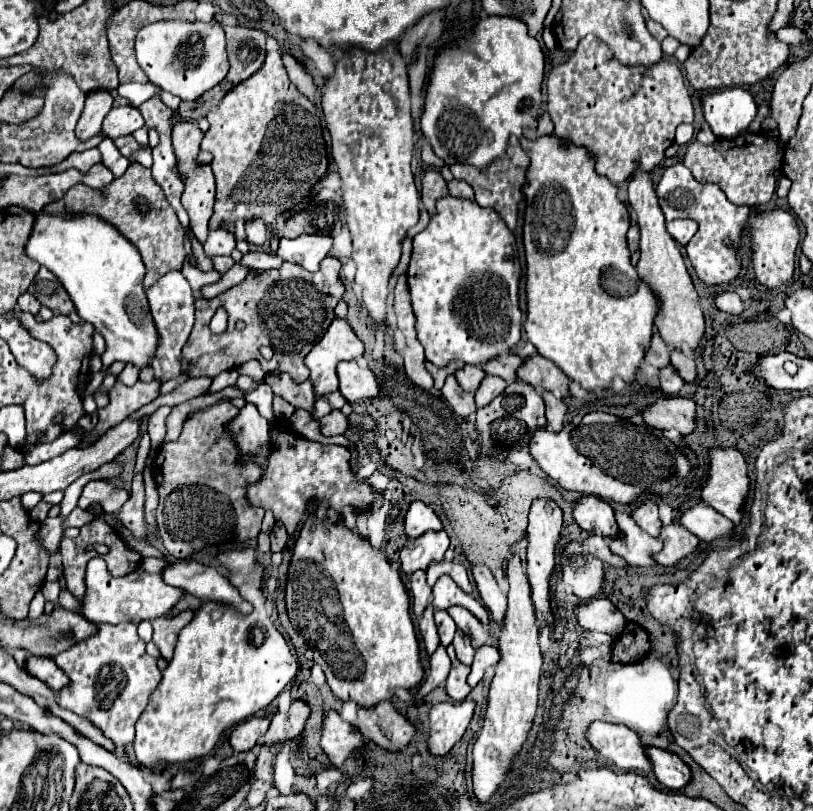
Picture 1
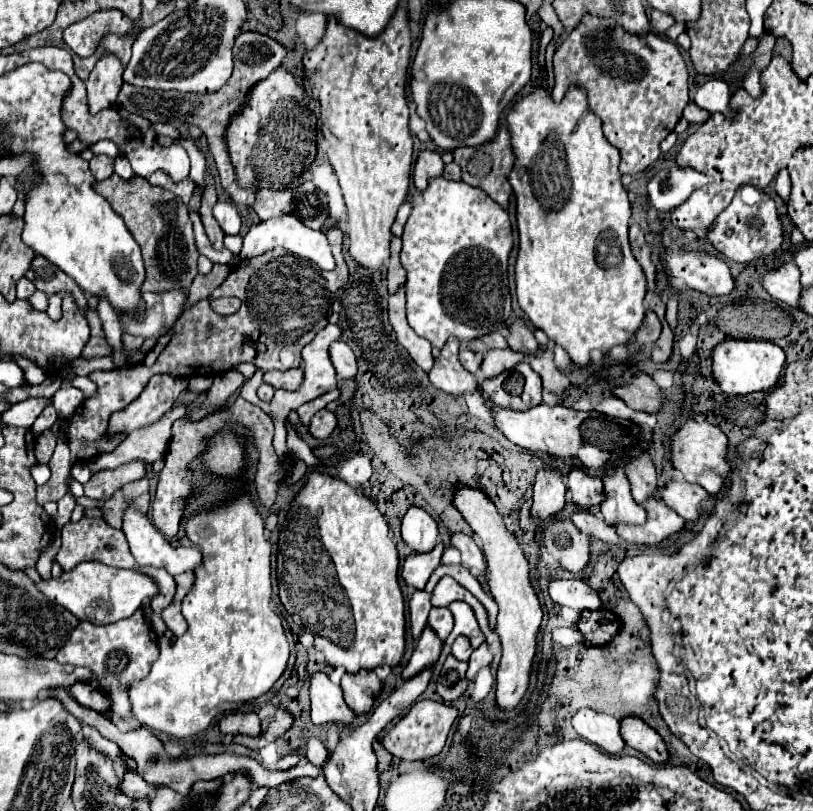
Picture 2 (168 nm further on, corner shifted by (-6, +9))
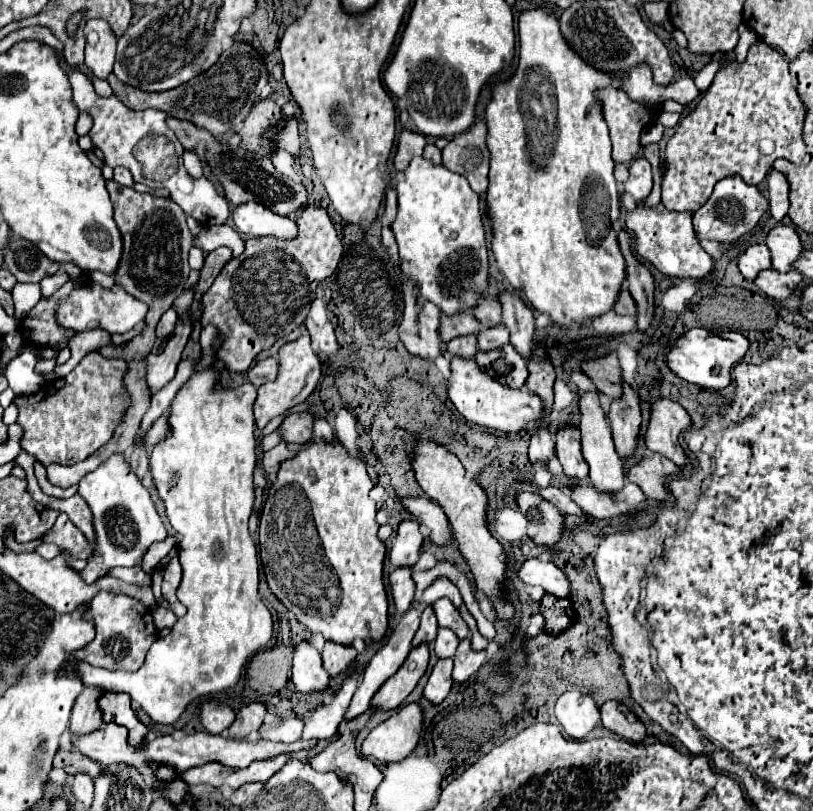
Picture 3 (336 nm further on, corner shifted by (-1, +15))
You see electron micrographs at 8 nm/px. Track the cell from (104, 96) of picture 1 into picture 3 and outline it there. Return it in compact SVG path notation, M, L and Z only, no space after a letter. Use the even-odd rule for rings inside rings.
M89 19L85 29L85 67L99 79L107 79L115 63L117 37L107 21Z

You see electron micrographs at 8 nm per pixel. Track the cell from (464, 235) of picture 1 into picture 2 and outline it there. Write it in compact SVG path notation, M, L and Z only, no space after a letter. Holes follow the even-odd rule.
M444 177L430 179L430 185L426 191L422 191L422 197L422 205L412 209L402 235L402 265L408 271L406 309L410 327L416 331L416 335L428 339L438 349L442 349L450 337L458 337L462 343L468 343L492 331L504 329L512 315L508 257L514 237L508 213L484 191L470 187L464 181L448 181Z

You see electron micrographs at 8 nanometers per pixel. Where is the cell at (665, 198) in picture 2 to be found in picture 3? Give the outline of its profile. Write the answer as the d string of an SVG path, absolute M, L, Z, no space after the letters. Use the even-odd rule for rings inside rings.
M637 157L629 165L629 179L625 181L625 191L631 193L637 201L643 201L651 193L651 185L653 185L651 165L647 159Z

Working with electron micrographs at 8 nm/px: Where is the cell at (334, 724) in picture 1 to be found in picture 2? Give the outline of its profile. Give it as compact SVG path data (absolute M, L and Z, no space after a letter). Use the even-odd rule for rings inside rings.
M316 673L310 679L310 701L312 701L312 723L326 725L326 723L342 723L352 725L354 713L344 703L344 695L338 685L334 685L328 675Z

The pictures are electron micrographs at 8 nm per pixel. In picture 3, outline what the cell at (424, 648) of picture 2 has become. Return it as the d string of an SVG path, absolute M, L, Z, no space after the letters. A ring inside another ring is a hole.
M423 643L417 649L413 649L405 659L405 663L401 665L401 669L381 685L381 689L373 695L369 709L375 711L397 709L423 677L427 669L427 661L429 661L429 649Z

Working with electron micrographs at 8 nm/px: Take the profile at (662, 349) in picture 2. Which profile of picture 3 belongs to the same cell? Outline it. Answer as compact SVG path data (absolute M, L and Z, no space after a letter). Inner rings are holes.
M627 231L619 233L619 249L625 257L625 273L627 273L625 279L629 285L629 293L635 299L635 307L637 307L637 325L641 331L645 331L653 321L653 309L655 309L653 307L653 291L655 291L653 275L649 267L635 257Z

